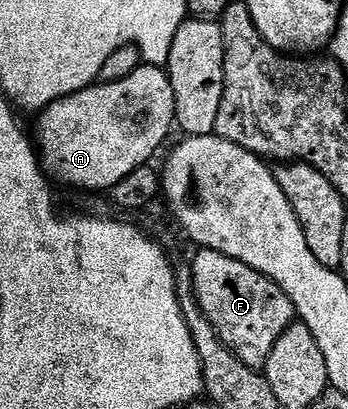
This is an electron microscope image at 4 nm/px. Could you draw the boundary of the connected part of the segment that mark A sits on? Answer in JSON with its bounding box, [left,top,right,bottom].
[36,65,175,193]

